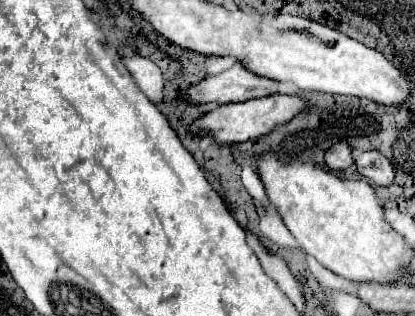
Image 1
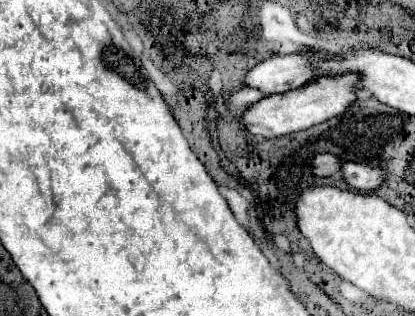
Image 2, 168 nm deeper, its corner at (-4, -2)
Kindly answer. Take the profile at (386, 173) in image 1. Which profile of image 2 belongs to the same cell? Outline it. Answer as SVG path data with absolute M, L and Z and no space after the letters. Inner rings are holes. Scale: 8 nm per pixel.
M342 163L342 175L348 187L356 191L372 191L384 179L384 171L380 171L380 167L368 167L364 163Z

